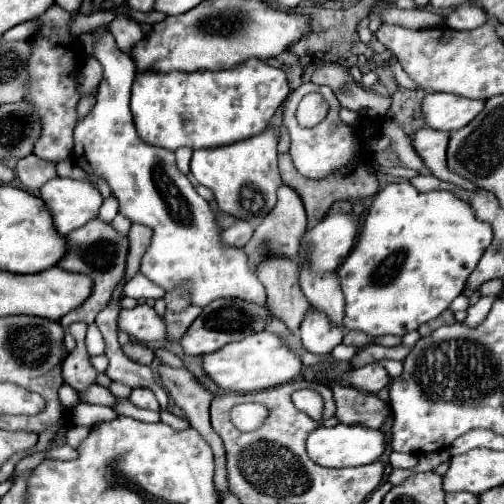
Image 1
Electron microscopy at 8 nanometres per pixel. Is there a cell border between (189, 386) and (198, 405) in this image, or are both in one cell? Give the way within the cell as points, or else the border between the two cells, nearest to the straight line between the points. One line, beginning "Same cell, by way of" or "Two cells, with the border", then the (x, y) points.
Same cell, by way of (199, 395)

